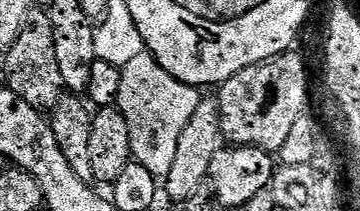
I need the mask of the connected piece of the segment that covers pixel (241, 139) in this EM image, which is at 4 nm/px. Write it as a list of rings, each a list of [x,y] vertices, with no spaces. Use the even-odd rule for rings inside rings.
[[[288,50],[221,80],[222,88],[216,92],[216,98],[222,138],[227,144],[259,147],[271,153],[280,151],[295,122],[308,111],[306,98],[310,95],[310,83],[306,80],[306,63],[296,52]],[[266,111],[270,112],[266,115]],[[266,119],[270,122],[267,127]]]

